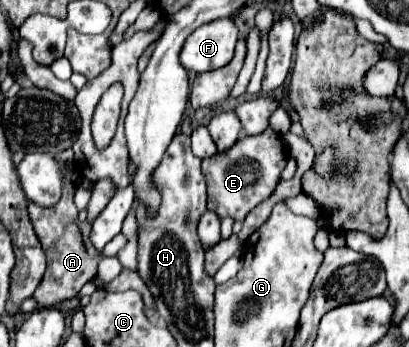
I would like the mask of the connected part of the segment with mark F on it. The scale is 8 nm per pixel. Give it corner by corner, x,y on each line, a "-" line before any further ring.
220,19
198,27
184,43
180,61
192,73
220,69
230,63
238,41
238,27
232,19

